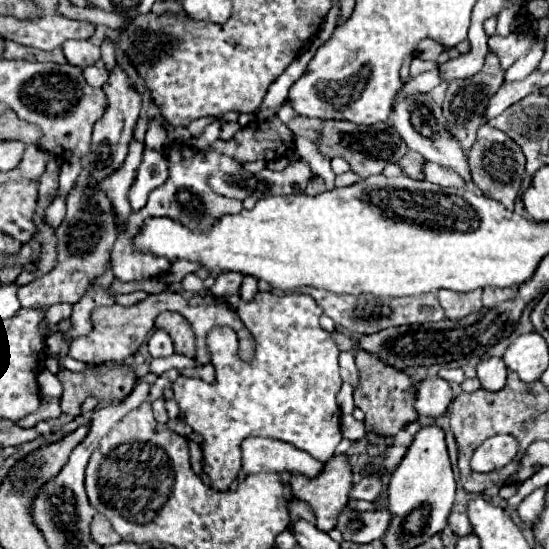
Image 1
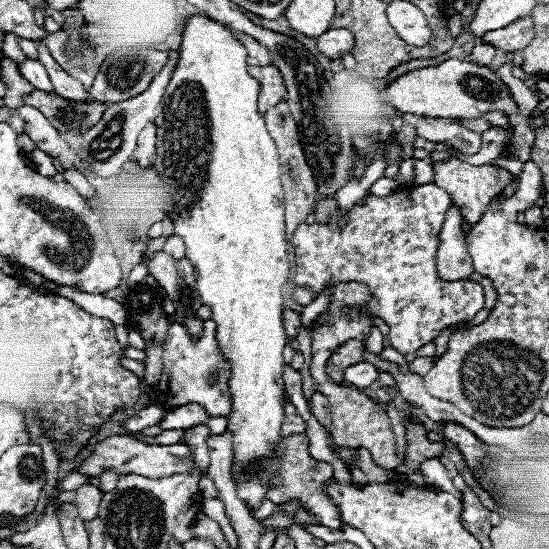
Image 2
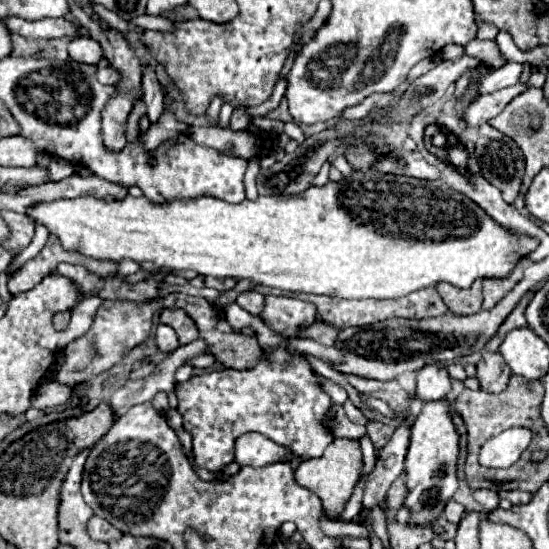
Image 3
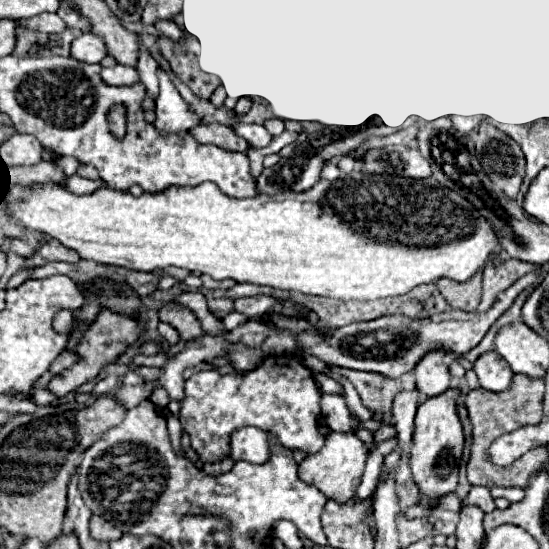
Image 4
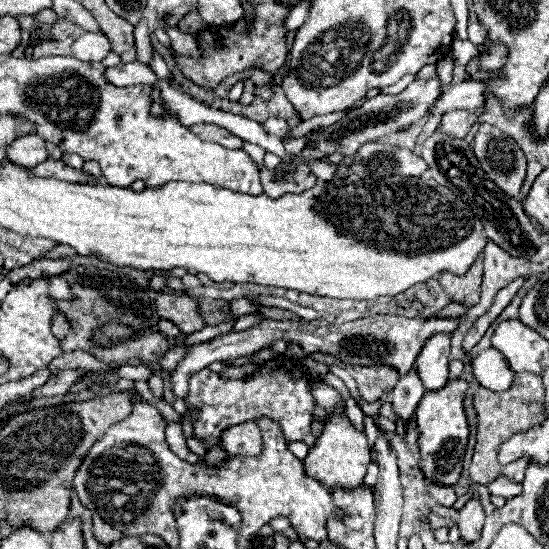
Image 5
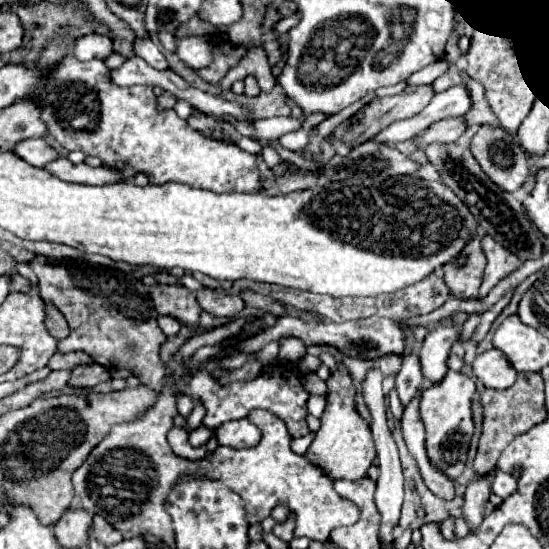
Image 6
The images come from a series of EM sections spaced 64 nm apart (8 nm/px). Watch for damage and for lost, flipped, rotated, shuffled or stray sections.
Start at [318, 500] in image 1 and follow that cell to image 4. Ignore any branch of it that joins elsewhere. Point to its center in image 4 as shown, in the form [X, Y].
[337, 470]

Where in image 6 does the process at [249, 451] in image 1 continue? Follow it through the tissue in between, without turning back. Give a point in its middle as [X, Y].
[239, 434]

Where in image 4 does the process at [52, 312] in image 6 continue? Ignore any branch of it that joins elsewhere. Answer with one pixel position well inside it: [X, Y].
[64, 321]

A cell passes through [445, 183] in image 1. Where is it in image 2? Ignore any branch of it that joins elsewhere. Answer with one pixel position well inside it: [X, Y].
[145, 148]

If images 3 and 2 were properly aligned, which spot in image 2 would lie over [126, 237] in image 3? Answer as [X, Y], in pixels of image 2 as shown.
[263, 427]

